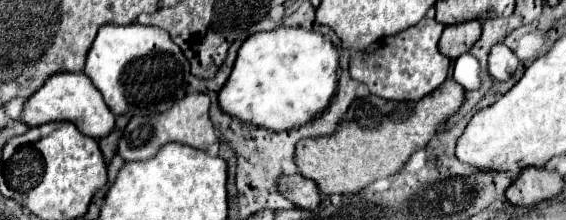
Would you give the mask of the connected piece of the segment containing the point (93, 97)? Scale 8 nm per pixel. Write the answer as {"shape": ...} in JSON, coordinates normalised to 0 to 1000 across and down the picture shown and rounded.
{"shape":[[[141,323],[141,332],[99,332],[71,414],[53,432],[42,468],[42,505],[35,523],[35,550],[49,577],[64,577],[88,550],[124,550],[131,559],[148,614],[180,632],[201,586],[201,514],[187,477],[180,423],[163,386],[163,368]]]}

